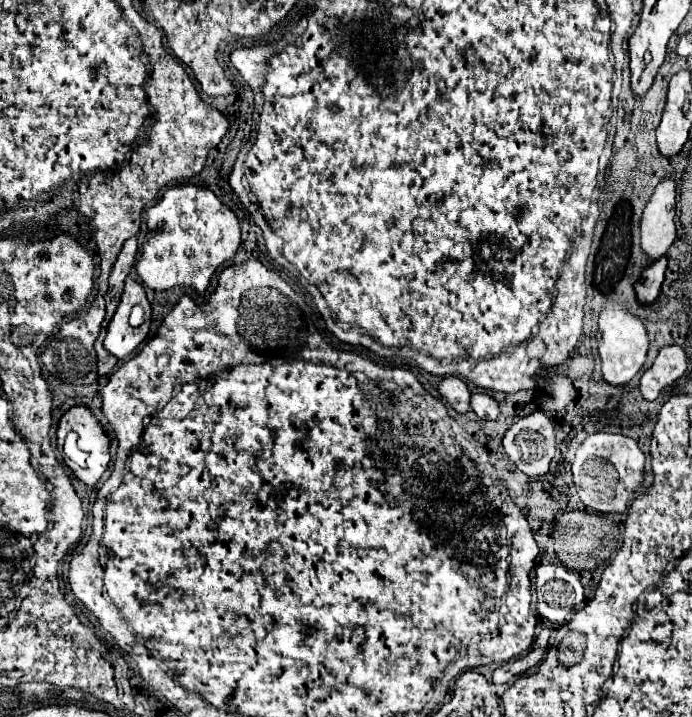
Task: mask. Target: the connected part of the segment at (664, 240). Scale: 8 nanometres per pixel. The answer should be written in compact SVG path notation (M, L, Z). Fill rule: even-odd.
M663 179L651 195L641 217L641 249L651 259L661 259L675 241L675 181Z

